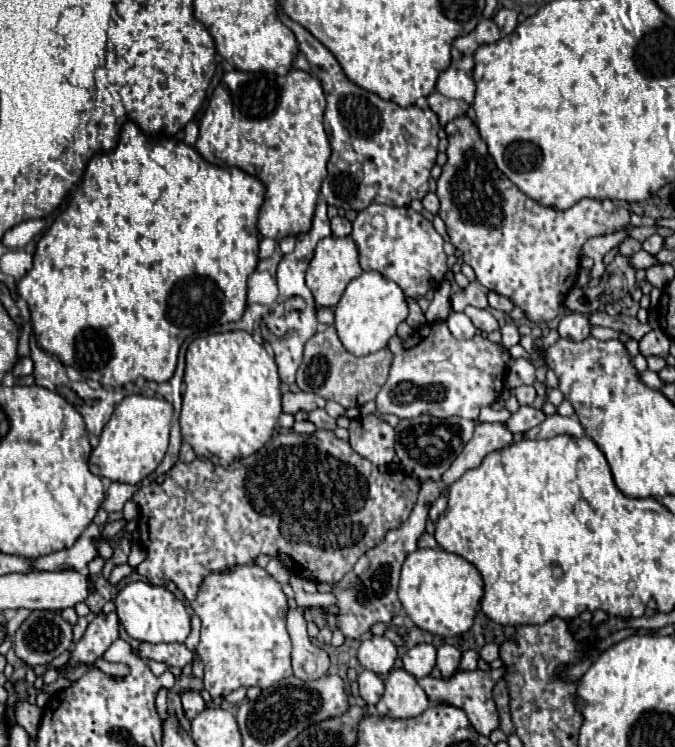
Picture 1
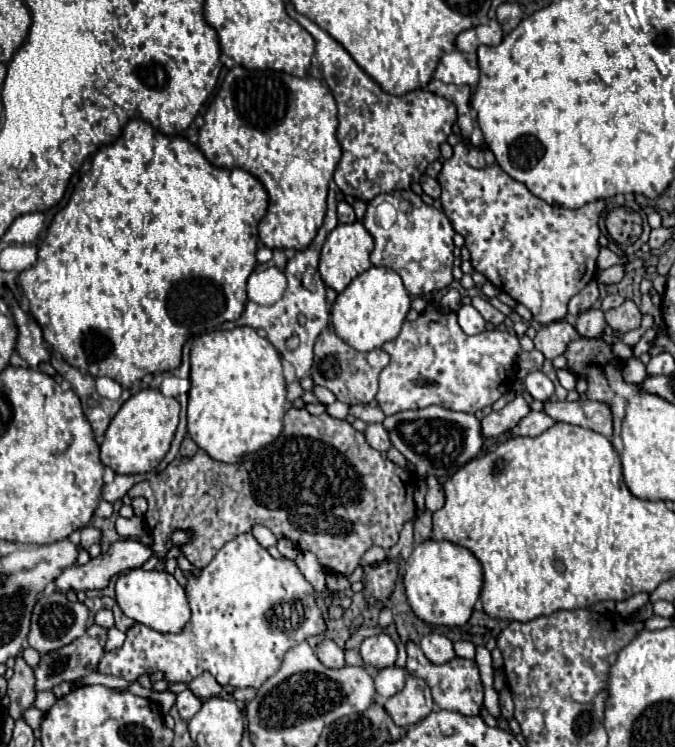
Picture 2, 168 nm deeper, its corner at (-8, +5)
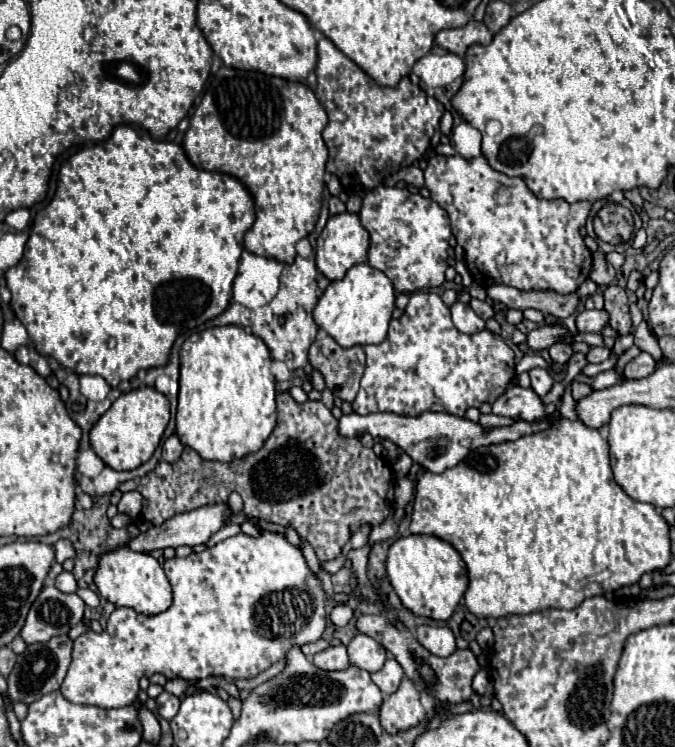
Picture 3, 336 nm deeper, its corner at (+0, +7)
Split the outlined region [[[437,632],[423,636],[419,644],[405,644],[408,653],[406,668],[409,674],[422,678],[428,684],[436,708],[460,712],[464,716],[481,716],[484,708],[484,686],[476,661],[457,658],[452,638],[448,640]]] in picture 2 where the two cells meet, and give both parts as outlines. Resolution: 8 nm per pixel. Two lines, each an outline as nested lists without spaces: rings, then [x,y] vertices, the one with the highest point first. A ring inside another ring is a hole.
[[[438,631],[429,633],[422,637],[419,642],[420,649],[424,656],[432,662],[432,664],[440,665],[445,662],[452,661],[456,657],[452,638],[448,640],[446,636],[440,636]]]
[[[409,642],[405,645],[408,653],[406,668],[409,674],[422,678],[428,684],[436,708],[460,712],[464,716],[481,716],[484,708],[484,686],[475,660],[455,657],[445,664],[436,665],[424,656],[419,644]]]

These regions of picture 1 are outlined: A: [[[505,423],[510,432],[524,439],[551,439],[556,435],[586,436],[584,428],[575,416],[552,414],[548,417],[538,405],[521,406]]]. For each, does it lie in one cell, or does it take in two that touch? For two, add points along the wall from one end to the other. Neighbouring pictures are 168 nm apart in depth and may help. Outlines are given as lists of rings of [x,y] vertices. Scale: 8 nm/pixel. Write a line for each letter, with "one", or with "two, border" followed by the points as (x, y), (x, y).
A: two, border (547, 417), (525, 430), (519, 436)

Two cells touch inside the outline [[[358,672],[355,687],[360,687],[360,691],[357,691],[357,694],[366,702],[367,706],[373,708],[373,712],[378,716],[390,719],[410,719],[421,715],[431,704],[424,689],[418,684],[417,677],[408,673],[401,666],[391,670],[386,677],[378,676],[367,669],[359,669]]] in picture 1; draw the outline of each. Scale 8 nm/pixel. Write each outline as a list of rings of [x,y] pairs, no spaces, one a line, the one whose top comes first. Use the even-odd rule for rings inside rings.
[[[398,666],[384,677],[385,690],[373,707],[378,716],[390,719],[410,719],[428,709],[431,701],[418,684],[417,677]]]
[[[359,669],[358,672],[355,687],[360,687],[360,691],[357,691],[357,694],[366,702],[367,706],[373,708],[384,694],[384,677],[367,671],[367,669]]]

